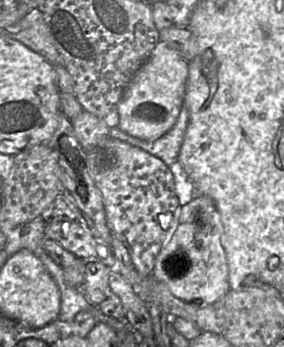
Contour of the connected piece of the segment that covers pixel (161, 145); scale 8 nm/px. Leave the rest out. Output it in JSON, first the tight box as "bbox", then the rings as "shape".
{"bbox":[110,105,189,167],"shape":[[[182,105],[175,124],[163,136],[153,141],[145,141],[128,135],[116,127],[110,128],[110,136],[141,148],[161,159],[168,167],[178,163],[179,151],[189,122],[188,109]]]}

